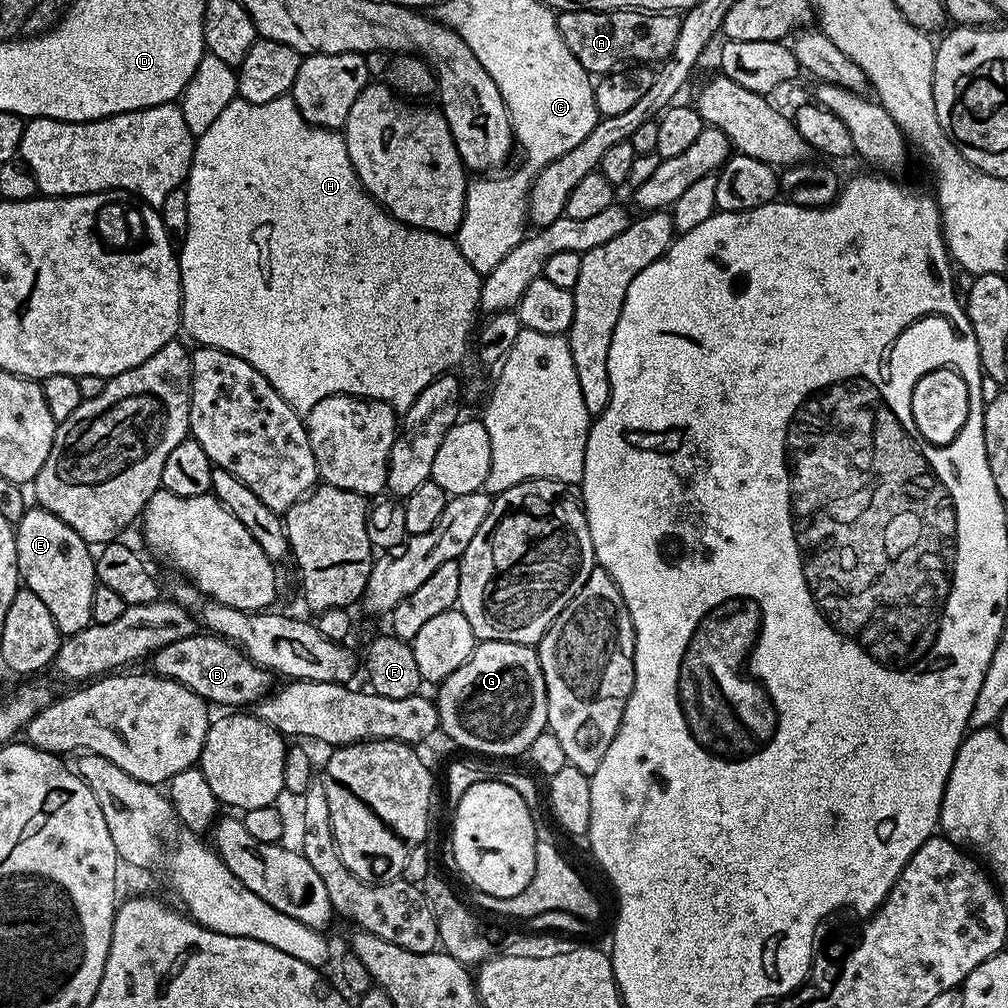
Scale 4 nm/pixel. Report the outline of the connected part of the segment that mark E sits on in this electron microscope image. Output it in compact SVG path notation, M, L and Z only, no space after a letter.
M39 506L29 507L14 527L18 570L23 587L42 598L61 637L78 634L92 623L90 602L98 583L93 549L81 536L74 534L74 530L70 530L70 526L62 522L62 518Z

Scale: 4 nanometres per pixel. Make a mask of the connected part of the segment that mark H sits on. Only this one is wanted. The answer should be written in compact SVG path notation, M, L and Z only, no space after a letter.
M285 94L274 98L270 102L262 102L261 104L251 104L239 98L232 100L230 106L226 106L226 110L222 110L222 114L218 114L218 118L211 124L210 130L206 130L206 134L202 134L195 141L192 150L192 165L188 171L186 181L186 191L188 194L188 229L182 238L181 244L184 245L179 245L178 248L180 262L180 319L183 331L185 333L188 331L197 340L195 342L197 345L206 348L217 348L242 358L242 362L250 362L250 366L254 366L254 370L258 370L258 374L262 374L262 378L266 378L266 382L270 382L270 386L274 386L274 390L278 390L278 394L282 394L282 398L295 412L308 413L314 403L320 402L327 396L336 395L363 397L366 400L381 400L388 403L395 410L407 410L418 398L418 394L422 394L422 390L426 390L426 386L430 386L430 382L441 375L442 368L440 368L440 364L456 364L467 354L468 335L472 332L472 323L475 322L476 316L478 317L480 307L481 273L476 272L474 266L470 266L470 262L466 262L466 258L462 258L462 250L458 250L455 239L451 235L442 232L427 232L424 228L410 228L400 220L395 220L362 186L362 182L350 162L350 154L346 150L343 135L339 131L330 128L319 128L313 124L308 124L306 118L302 118L302 114L297 110L291 95Z

